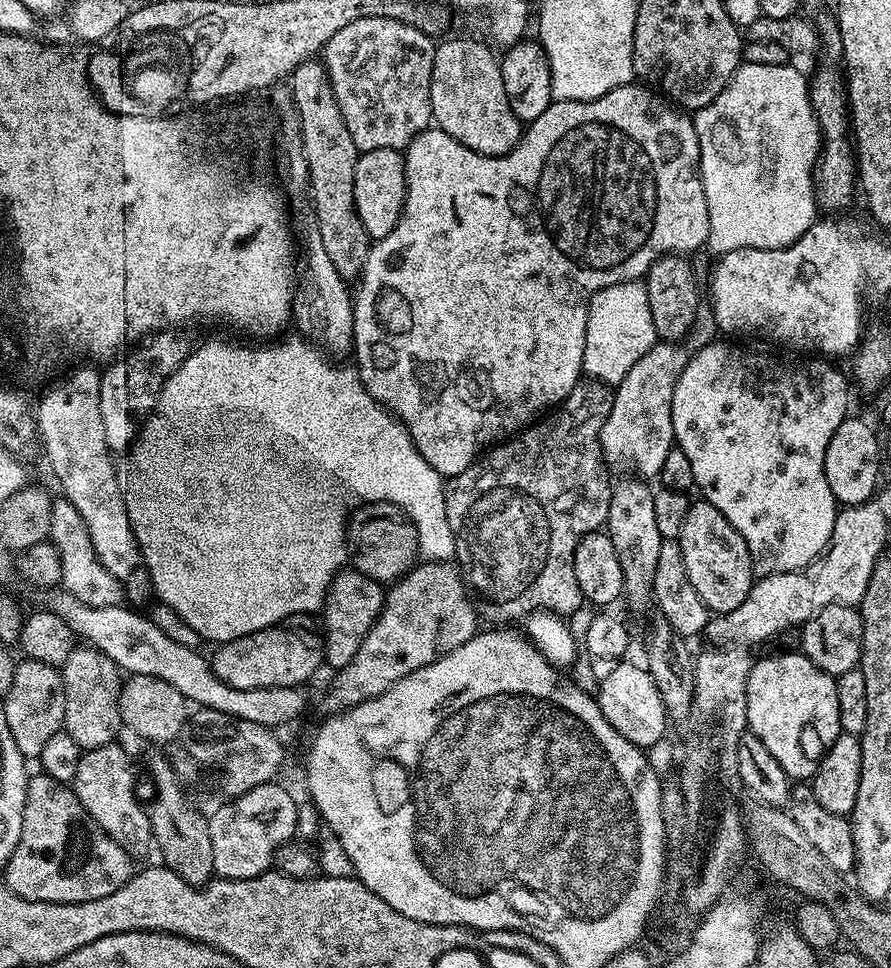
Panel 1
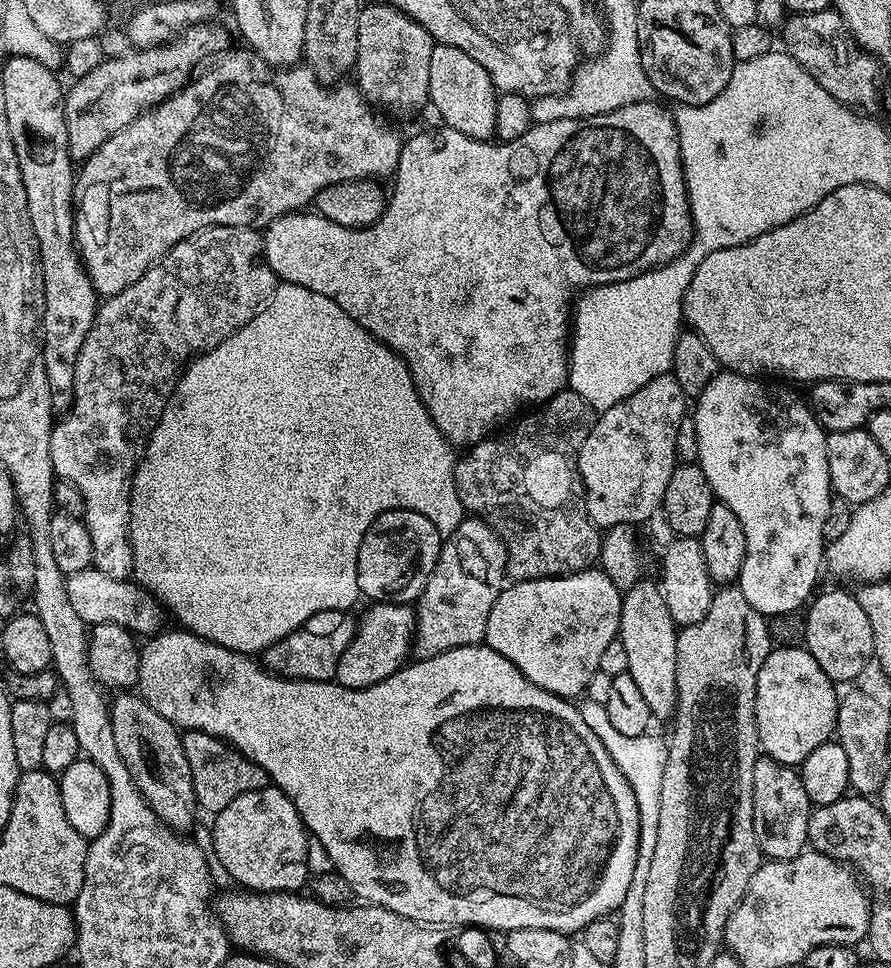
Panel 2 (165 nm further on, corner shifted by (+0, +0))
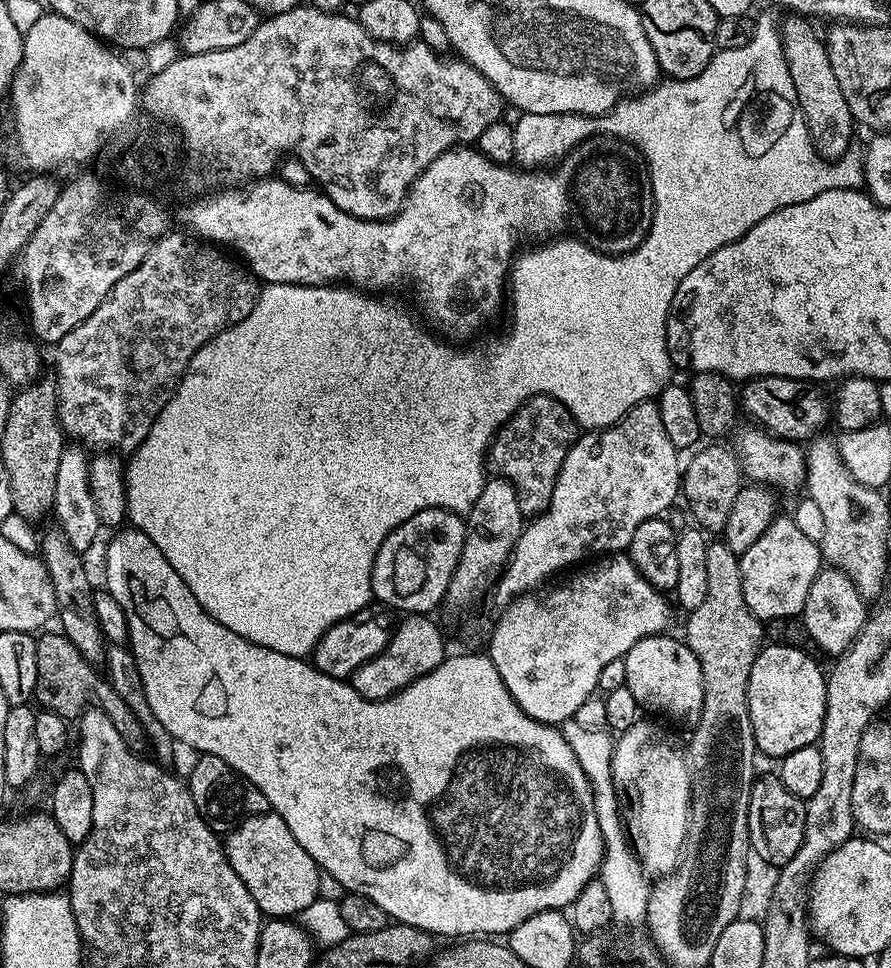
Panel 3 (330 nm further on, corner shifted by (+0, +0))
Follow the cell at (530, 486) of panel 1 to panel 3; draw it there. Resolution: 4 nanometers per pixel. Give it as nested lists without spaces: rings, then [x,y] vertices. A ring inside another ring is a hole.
[[[532,396],[500,429],[486,460],[499,479],[511,482],[521,512],[539,514],[548,507],[562,462],[577,439],[576,419],[562,402],[552,396]]]

